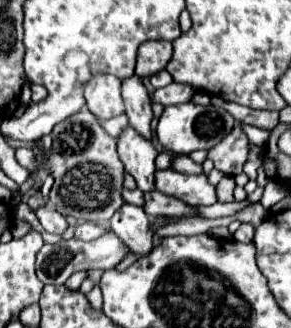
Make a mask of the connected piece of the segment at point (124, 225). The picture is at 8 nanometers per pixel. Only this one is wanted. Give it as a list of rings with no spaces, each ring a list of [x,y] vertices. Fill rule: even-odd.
[[[123,204],[111,218],[111,230],[131,248],[133,254],[147,256],[153,250],[153,236],[149,216],[135,204]]]

